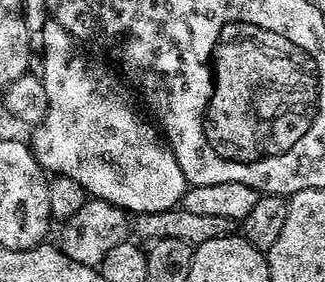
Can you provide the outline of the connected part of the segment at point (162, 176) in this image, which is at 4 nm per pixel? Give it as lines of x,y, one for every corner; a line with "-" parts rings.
49,18
43,31
48,34
46,67
42,77
48,95
48,116
43,124
31,129
30,147
45,173
74,178
74,182
86,189
89,197
110,202
129,214
165,212
177,207
186,191
182,166
178,166
178,158
174,158
157,125
147,119
144,121
136,113
131,98
124,93
125,85
121,77
115,71
107,72
100,64
91,64
80,53
81,45
66,30
62,30
56,20

